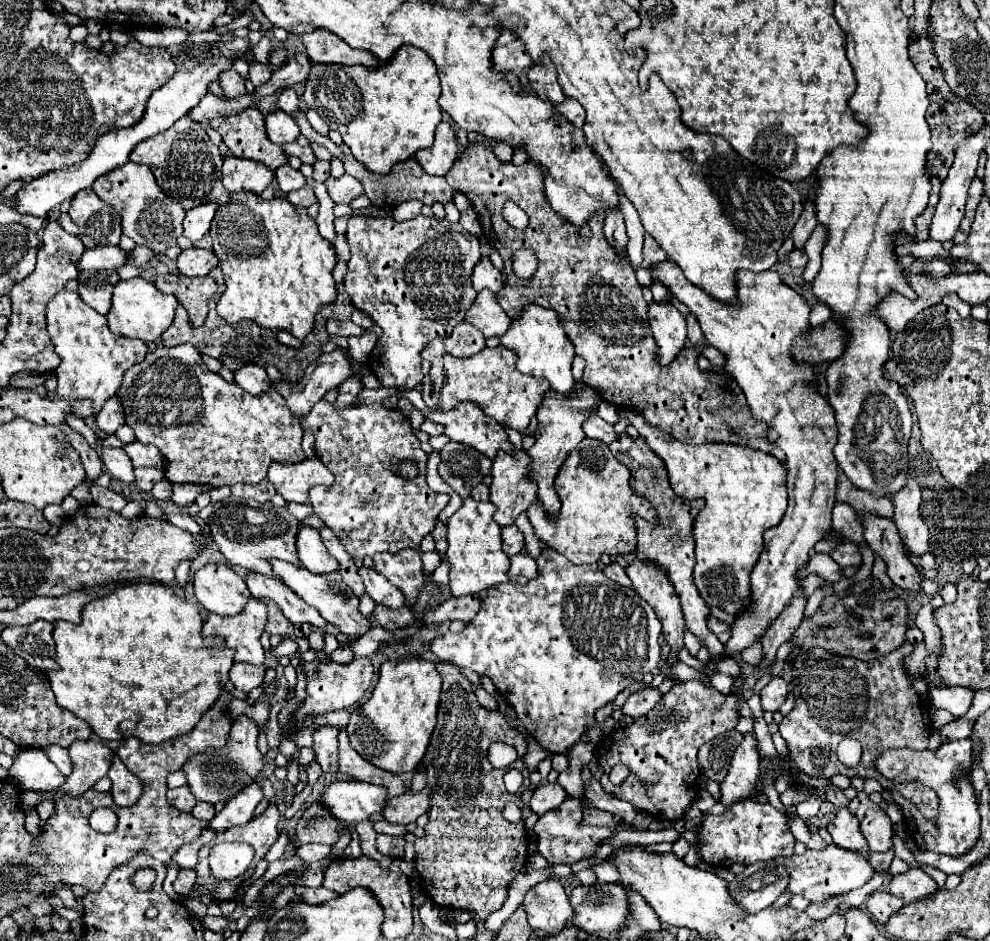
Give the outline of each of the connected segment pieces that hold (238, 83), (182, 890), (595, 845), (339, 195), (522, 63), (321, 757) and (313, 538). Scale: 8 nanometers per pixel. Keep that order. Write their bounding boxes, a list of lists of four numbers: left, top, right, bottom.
[[219,69,247,99],[173,869,195,897],[535,797,613,865],[325,175,363,205],[493,40,533,73],[313,727,339,773],[297,527,339,575]]

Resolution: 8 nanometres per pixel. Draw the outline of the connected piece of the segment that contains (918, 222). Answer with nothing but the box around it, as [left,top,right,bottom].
[915,207,934,241]

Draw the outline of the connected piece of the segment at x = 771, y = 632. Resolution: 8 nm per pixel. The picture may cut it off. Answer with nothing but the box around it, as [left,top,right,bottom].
[757,587,807,671]

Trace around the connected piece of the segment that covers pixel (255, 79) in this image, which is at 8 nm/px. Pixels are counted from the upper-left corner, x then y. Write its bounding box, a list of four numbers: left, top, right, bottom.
[249,61,271,87]

